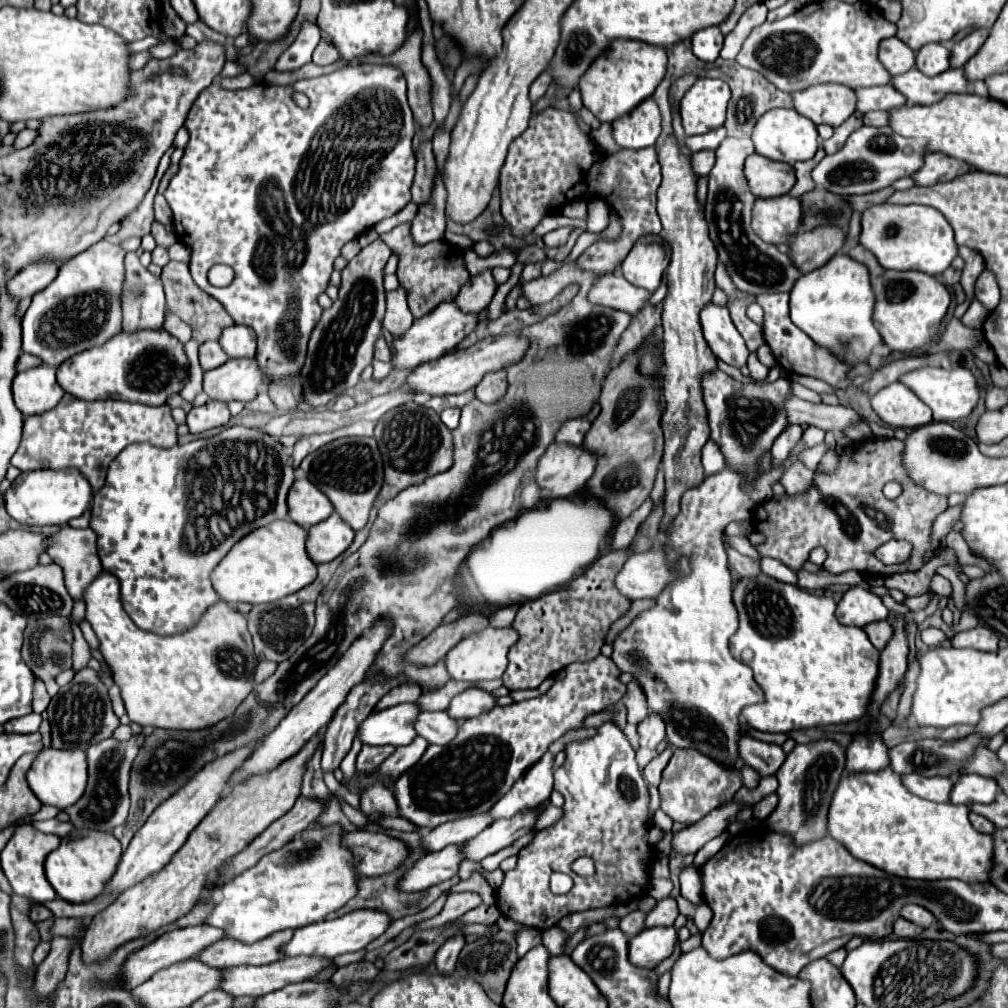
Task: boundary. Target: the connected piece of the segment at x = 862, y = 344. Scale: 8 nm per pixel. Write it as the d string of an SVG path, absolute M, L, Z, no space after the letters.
M839 252L837 256L833 256L825 266L803 274L797 284L791 290L791 300L789 300L789 308L791 308L791 320L793 324L803 330L813 342L817 342L819 346L829 348L833 354L837 354L839 358L843 358L849 364L859 364L865 362L871 354L871 350L881 344L881 336L877 332L877 328L873 326L873 304L875 304L875 296L869 284L869 270L855 262L851 256Z

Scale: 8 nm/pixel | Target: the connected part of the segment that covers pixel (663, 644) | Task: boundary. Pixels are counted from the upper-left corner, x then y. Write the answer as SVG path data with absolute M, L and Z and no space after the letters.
M725 468L723 472L705 478L699 486L683 494L681 512L667 532L665 546L667 558L671 562L679 556L691 558L691 574L669 584L669 588L659 594L657 606L643 612L629 628L619 634L611 656L613 662L623 668L623 672L631 672L643 686L649 708L663 716L667 724L667 738L675 748L695 748L697 752L727 768L743 766L743 760L737 752L737 742L741 736L741 710L765 698L763 690L753 678L751 668L737 662L727 648L729 636L737 630L737 610L731 600L733 582L727 570L727 552L723 548L721 534L729 522L749 520L755 512L755 502L749 496L743 496L739 482L741 476L731 472L731 468Z

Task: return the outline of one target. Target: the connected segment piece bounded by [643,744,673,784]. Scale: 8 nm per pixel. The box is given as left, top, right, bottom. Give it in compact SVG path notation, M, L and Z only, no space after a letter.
M667 744L667 748L665 748L653 762L647 764L647 768L643 770L643 776L645 776L645 780L647 780L649 784L659 784L659 782L661 782L661 772L663 772L663 768L667 766L671 754L673 754L673 746Z

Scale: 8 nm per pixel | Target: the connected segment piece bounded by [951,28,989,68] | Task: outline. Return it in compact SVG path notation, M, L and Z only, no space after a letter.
M977 28L971 34L967 34L963 40L959 40L951 48L951 68L963 68L967 60L977 54L977 50L983 46L987 36L989 36L987 28Z

